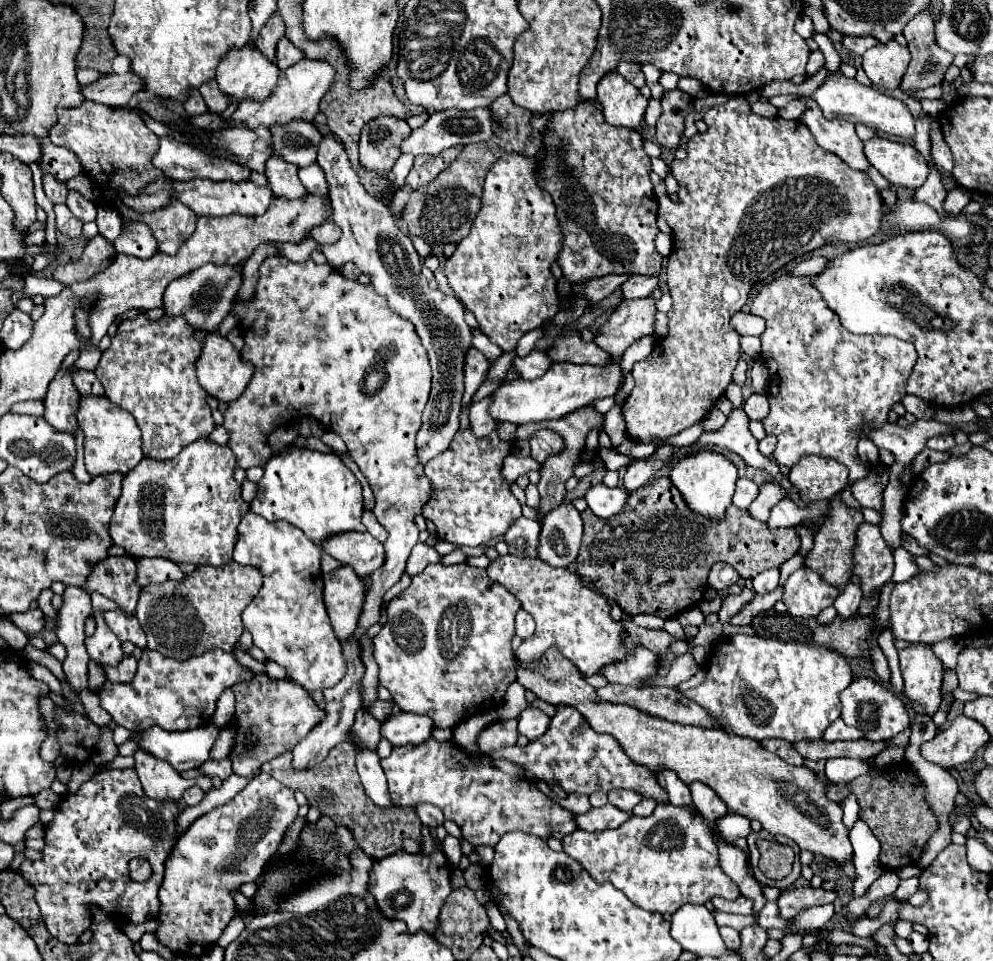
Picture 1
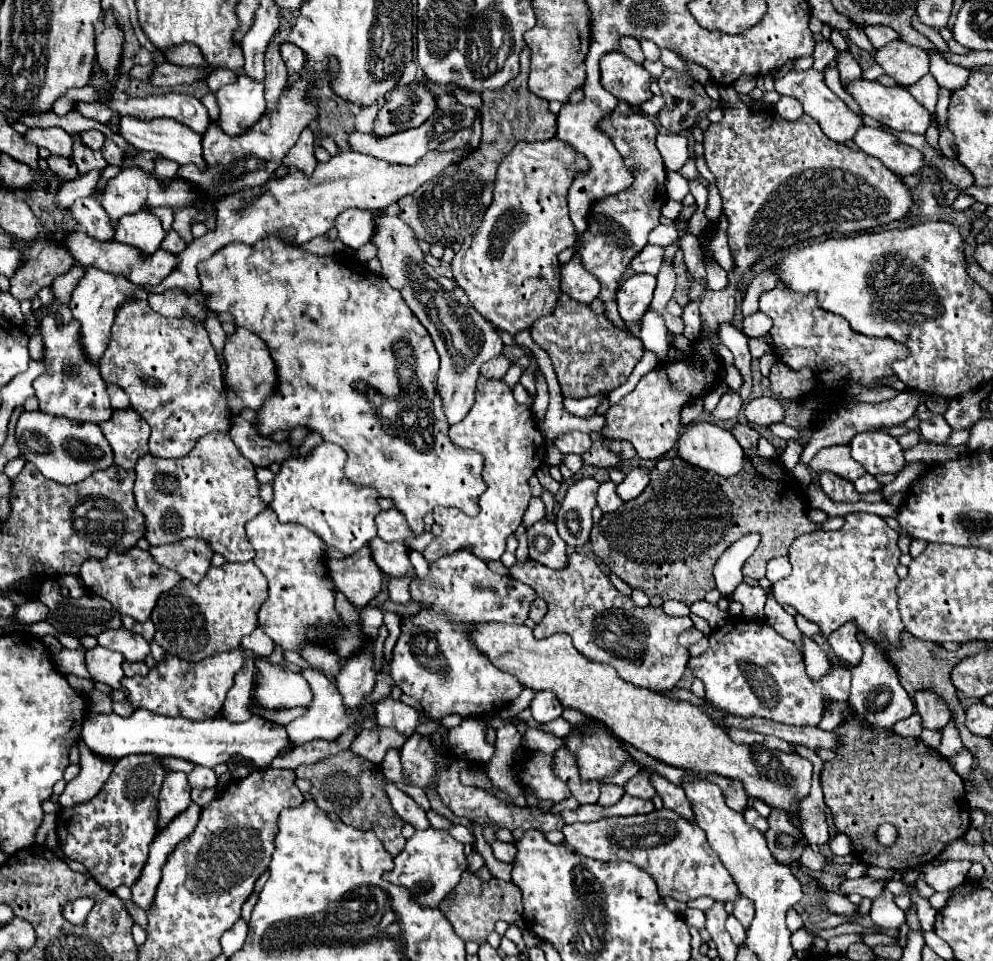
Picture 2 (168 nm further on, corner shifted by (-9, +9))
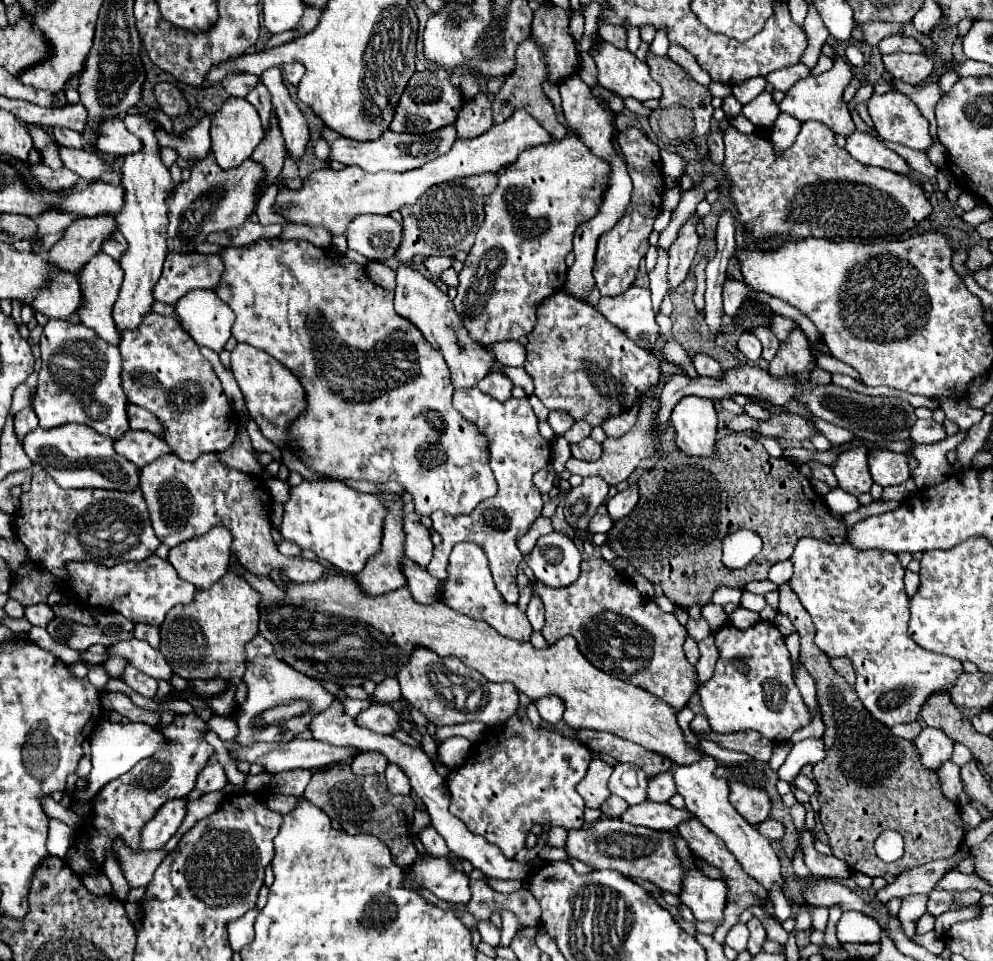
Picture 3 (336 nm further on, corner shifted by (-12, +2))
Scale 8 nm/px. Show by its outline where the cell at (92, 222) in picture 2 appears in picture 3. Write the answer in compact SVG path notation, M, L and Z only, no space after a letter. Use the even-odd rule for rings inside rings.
M119 231L111 233L111 237L107 237L107 241L103 241L103 247L101 247L101 251L111 255L113 259L119 259L125 249L127 249L127 243Z

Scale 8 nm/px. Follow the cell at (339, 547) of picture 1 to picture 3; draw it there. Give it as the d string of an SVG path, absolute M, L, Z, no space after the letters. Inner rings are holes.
M403 559L401 569L407 579L407 589L411 591L417 603L437 603L439 601L439 595L437 595L439 579L431 577L423 567L419 567L417 563L409 559Z

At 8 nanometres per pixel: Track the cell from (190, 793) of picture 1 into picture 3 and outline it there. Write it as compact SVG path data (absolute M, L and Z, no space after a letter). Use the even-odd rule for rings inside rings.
M211 757L203 767L203 773L199 773L195 789L199 789L201 793L211 793L211 791L221 791L225 785L227 785L227 777L223 767L215 757Z

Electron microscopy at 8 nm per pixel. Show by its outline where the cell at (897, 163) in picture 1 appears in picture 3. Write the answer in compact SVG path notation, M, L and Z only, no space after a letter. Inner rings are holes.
M855 131L847 137L847 145L845 149L863 165L873 165L873 167L881 167L881 169L889 169L893 173L901 173L901 175L909 175L909 165L907 161L897 155L895 151L891 151L889 147L885 147L877 137L873 137L871 133L863 133L863 131Z

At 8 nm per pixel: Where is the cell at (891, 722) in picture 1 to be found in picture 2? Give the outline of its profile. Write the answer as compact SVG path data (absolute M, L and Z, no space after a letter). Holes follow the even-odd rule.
M864 512L848 514L844 526L836 532L816 530L816 532L798 536L792 542L790 552L788 552L788 558L792 564L792 574L770 586L772 598L778 604L790 604L806 620L818 624L820 634L824 638L828 638L834 630L838 630L846 622L854 622L858 632L862 632L866 636L866 644L862 646L864 656L862 656L860 664L850 668L850 674L852 674L850 706L868 724L872 724L876 728L886 728L886 730L892 728L898 720L904 720L912 714L912 700L910 700L908 692L902 688L902 684L898 680L898 672L892 666L892 662L888 662L888 652L886 652L886 646L900 646L900 636L904 632L904 624L902 624L900 612L898 612L898 594L896 594L896 586L900 580L896 574L896 566L900 564L898 558L902 554L896 544L898 538L900 538L900 534L896 530L892 530L876 514L864 514Z

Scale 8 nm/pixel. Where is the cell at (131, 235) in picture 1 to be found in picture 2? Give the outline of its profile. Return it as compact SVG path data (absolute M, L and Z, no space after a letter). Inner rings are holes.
M162 206L162 208L152 208L152 212L158 216L158 218L162 218L162 224L164 224L164 230L168 232L170 228L172 228L172 222L174 222L174 208L170 208L170 206Z

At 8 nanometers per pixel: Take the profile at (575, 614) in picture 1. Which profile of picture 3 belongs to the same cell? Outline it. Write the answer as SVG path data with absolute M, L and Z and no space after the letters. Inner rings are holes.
M587 559L581 563L581 575L563 589L551 589L533 581L533 593L539 593L545 605L545 627L541 635L547 643L571 635L579 651L601 671L647 689L681 711L695 693L695 667L685 659L685 627L673 613L661 611L651 599L643 597L625 581L605 559Z

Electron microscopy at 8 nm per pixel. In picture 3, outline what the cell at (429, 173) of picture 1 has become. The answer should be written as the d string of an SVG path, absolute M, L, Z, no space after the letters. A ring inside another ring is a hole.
M483 91L463 103L463 109L459 111L459 117L455 121L459 139L475 139L487 133L491 125L491 101Z

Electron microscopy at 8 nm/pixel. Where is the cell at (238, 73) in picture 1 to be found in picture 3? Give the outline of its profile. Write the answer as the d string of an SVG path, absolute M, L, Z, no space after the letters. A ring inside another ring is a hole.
M229 97L223 107L213 113L211 119L211 151L215 153L217 163L223 169L231 169L239 163L243 163L247 157L251 157L253 149L263 139L263 125L259 121L259 113L255 113L255 107L247 99Z

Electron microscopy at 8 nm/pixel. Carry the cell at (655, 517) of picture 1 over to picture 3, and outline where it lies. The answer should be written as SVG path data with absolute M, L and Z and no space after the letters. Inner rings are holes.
M729 433L719 439L717 459L687 457L683 451L675 449L663 455L651 471L643 473L637 485L639 503L627 517L613 523L605 545L611 547L617 557L627 559L637 569L637 573L647 577L653 585L659 585L665 597L683 609L711 603L715 589L721 585L743 589L749 581L765 581L771 565L791 557L799 537L815 537L829 543L841 543L847 535L845 523L831 517L823 497L815 493L809 479L799 473L797 465L789 463L787 459L769 457L757 439L747 435ZM739 529L755 531L763 539L763 549L761 555L749 563L749 567L741 571L729 571L721 563L721 543L729 533Z

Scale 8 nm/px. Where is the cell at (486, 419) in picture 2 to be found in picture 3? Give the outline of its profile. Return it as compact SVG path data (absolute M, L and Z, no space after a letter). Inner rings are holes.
M473 387L473 389L455 391L453 405L465 417L465 421L471 421L479 429L479 433L487 437L491 469L499 483L499 491L493 499L487 499L479 507L475 507L471 515L453 517L453 515L445 515L443 511L435 511L431 515L433 529L443 537L443 541L439 547L435 547L433 559L427 565L427 571L437 579L445 579L449 553L453 545L461 541L473 541L485 551L495 585L501 591L503 599L515 603L519 599L517 569L523 559L515 541L523 533L527 533L529 525L541 515L543 497L539 489L533 485L533 475L551 463L551 443L539 435L537 417L527 397L523 399L509 397L507 401L501 403L501 401L495 401L493 397L487 397L487 393L481 393L477 387Z

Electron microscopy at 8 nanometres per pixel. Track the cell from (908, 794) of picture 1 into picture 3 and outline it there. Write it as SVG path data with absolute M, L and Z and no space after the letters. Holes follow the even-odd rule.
M787 585L779 587L779 611L791 619L791 623L801 635L799 657L817 683L817 697L819 697L823 721L827 727L823 735L827 755L823 761L819 761L813 767L813 777L819 785L819 803L821 803L819 819L825 827L825 833L829 835L829 845L833 849L833 855L845 861L851 871L861 871L869 877L883 877L887 883L895 881L895 877L901 871L907 871L943 857L953 857L965 841L965 829L963 829L959 805L949 801L941 791L939 775L931 773L931 769L923 769L923 763L919 761L919 751L915 749L915 745L901 737L895 737L889 727L875 721L867 713L867 709L861 705L859 697L853 693L853 687L847 685L843 677L835 673L835 669L831 669L829 657L825 657L825 653L813 643L815 627L809 613L803 609L803 605L797 601L795 593ZM885 829L899 831L905 839L905 855L895 863L879 861L873 849L873 841Z

